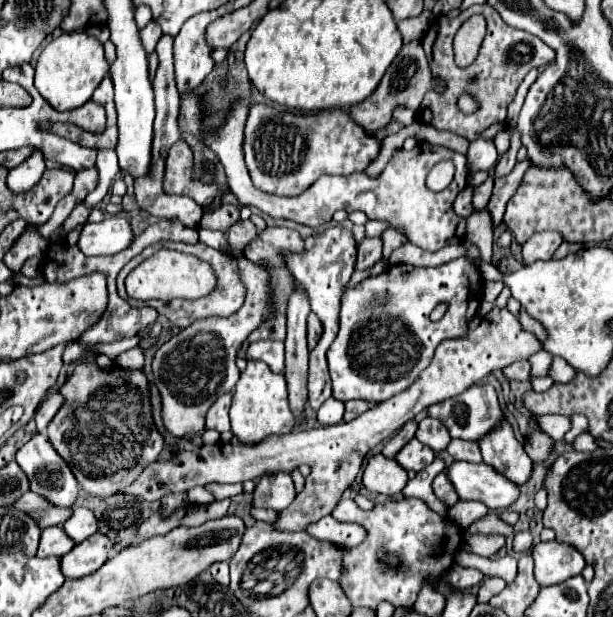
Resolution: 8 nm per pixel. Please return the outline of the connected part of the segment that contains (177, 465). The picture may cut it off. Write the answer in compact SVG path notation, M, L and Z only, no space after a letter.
M493 309L487 317L483 317L481 325L469 331L465 337L443 341L437 347L431 365L421 371L419 379L415 379L415 383L407 391L397 393L395 397L379 403L377 407L365 411L349 423L293 431L289 435L271 435L257 445L219 441L215 445L203 445L199 449L183 451L173 459L151 463L147 469L143 469L135 483L119 489L117 493L153 503L167 493L187 493L197 485L243 483L247 479L259 479L261 475L291 471L293 467L307 463L311 467L311 473L305 477L303 491L297 493L295 501L287 507L287 511L281 511L277 521L271 523L275 529L285 533L305 531L311 523L319 521L325 515L331 515L343 491L353 485L365 455L377 443L393 437L407 421L411 421L423 409L463 393L473 383L481 381L497 369L505 369L519 359L529 359L541 347L541 341L537 341L533 333L523 331L519 321L509 313L509 309Z

